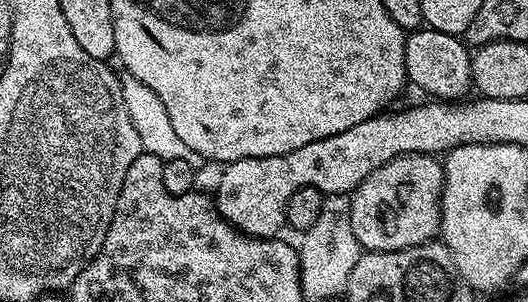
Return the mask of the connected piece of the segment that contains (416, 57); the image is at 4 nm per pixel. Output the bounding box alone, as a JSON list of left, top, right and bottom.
[405,26,472,101]

